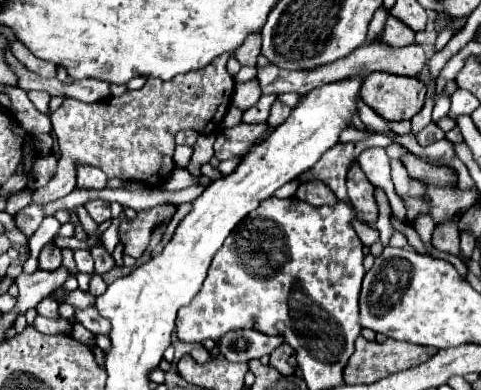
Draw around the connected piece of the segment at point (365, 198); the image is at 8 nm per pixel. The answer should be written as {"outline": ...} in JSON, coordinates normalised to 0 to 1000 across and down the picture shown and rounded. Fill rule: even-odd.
{"outline":[[[732,415],[728,431],[723,431],[719,477],[723,477],[723,508],[728,508],[728,518],[740,528],[740,538],[753,544],[753,554],[744,554],[744,559],[757,564],[757,569],[765,569],[773,579],[782,569],[782,554],[786,554],[782,513],[773,503],[778,477],[761,456],[761,446],[744,426],[744,415]]]}

